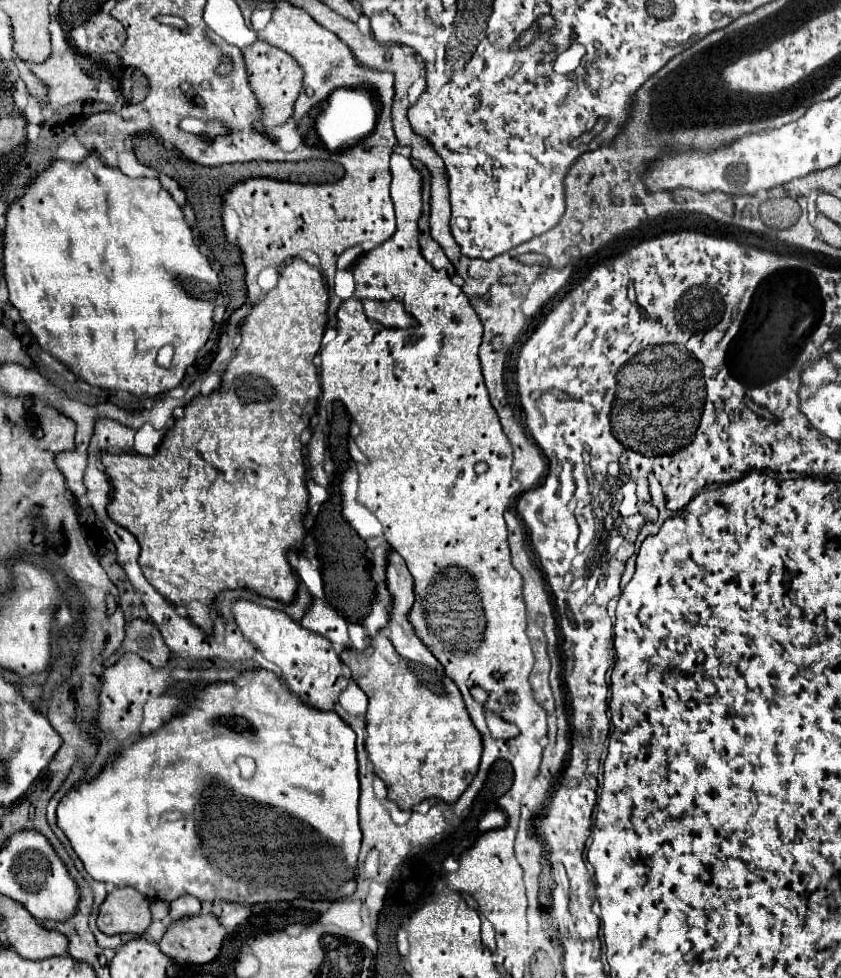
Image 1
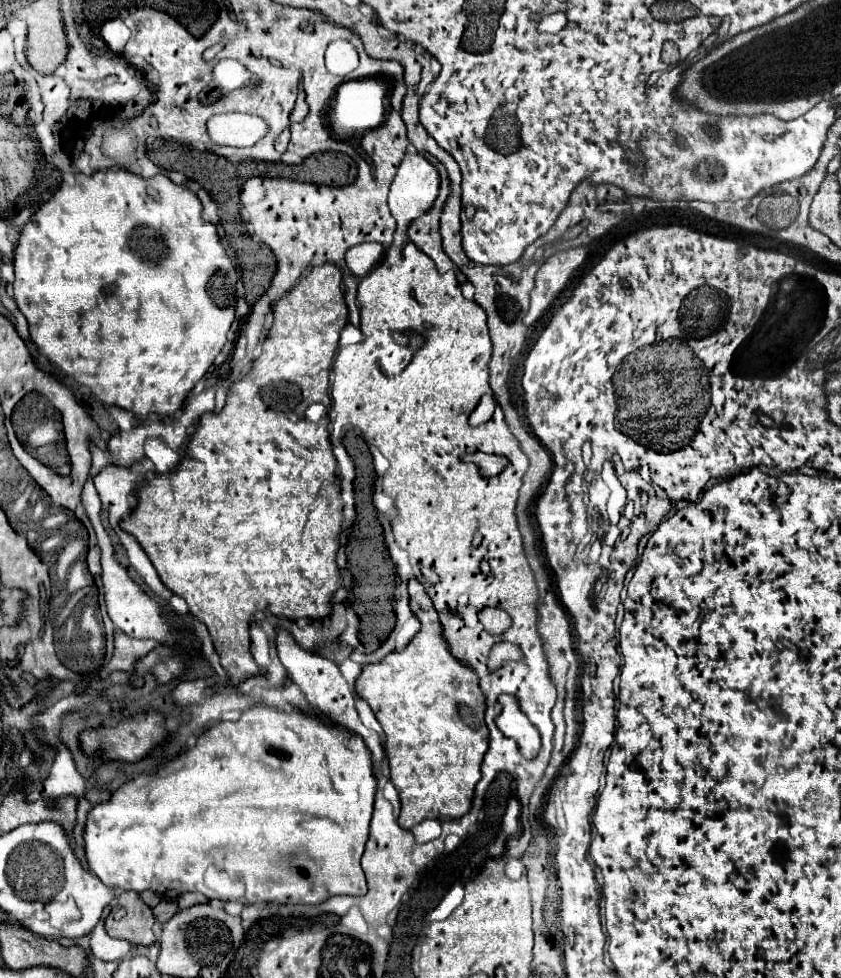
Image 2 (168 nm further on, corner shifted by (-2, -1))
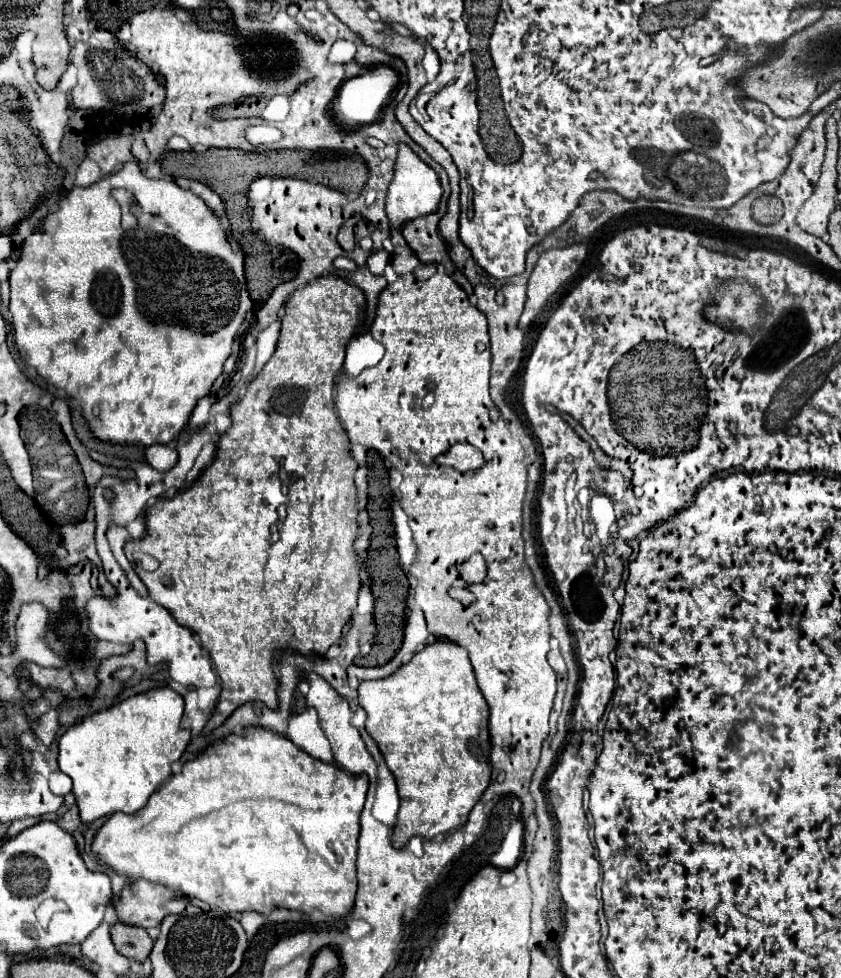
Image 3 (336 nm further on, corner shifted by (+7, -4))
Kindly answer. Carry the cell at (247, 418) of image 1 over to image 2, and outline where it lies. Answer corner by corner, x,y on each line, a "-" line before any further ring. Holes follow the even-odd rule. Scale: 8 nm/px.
331,263
313,267
313,271
309,271
305,277
301,277
301,281
285,297
275,301
273,313
275,313
275,319
273,319
269,337
263,343
261,355
255,359
249,375
231,385
231,389
227,393
227,405
223,407
223,411
221,413
207,413
205,417
201,417
199,429
191,437
191,441
187,445
187,455
183,457
181,465
167,475
159,475
153,481
145,481
139,487
139,505
135,507
135,511
131,513
129,519
121,521
121,529
127,531
129,535
133,535
137,539
137,543
143,547
143,551
151,559
153,567
157,569
163,585
167,589
171,589
175,595
179,595
181,599
185,599
189,613
207,625
211,639
213,639
213,645
215,645
215,651
219,653
219,663
227,671
233,687
237,687
239,683
243,683
245,679
249,679
253,675
261,675
261,669
255,663
251,649
249,649
251,647
249,627
253,625
257,613
269,611
271,615
287,617
291,621
297,621
301,617
321,621
331,613
333,593
343,587
341,569
335,561
337,549
339,549
339,535
343,531
343,499
341,499
341,481
337,477
337,459
333,455
333,443
329,439
329,429
319,427
317,423
311,423
305,417
305,409
313,403
331,405
329,369
331,369
333,357
339,349
339,333
347,325
347,317
349,317
347,305
345,305
345,293
343,293
343,285
341,285
341,271
-
161,479
169,481
169,489
155,493
155,489
157,489
155,485
159,485

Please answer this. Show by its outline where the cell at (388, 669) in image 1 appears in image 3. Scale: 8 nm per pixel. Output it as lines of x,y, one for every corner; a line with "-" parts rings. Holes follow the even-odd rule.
438,638
424,650
416,652
412,660
400,666
394,674
382,680
364,680
358,686
358,704
366,710
366,730
376,740
390,772
396,778
400,812
392,830
392,844
402,848
412,836
426,840
448,834
466,824
474,804
488,786
488,706
478,690
472,664
456,642

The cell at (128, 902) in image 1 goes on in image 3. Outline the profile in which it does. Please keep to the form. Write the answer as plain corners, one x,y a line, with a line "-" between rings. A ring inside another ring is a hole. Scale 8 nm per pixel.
114,922
110,928
110,936
112,936
112,942
120,954
124,954
126,958
138,960
138,962
144,962
154,946
148,932
140,926

